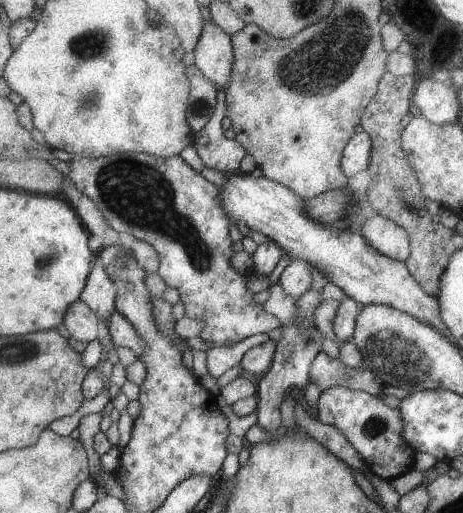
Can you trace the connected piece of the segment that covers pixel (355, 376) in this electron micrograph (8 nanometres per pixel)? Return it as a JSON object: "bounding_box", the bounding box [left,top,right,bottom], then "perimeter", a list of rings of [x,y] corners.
{"bounding_box":[309,350,393,401],"perimeter":[[[323,350],[322,352],[318,353],[318,356],[315,356],[313,365],[311,366],[311,373],[309,374],[309,380],[310,382],[316,383],[317,385],[320,386],[320,388],[322,389],[322,391],[326,390],[326,389],[331,389],[332,387],[348,387],[349,389],[356,389],[359,391],[364,391],[364,392],[368,392],[369,395],[375,396],[375,397],[380,397],[382,399],[387,399],[387,401],[393,401],[392,399],[388,399],[383,393],[382,393],[382,388],[384,385],[381,384],[381,382],[379,382],[377,380],[377,378],[374,376],[374,373],[372,371],[369,371],[368,369],[357,369],[357,368],[352,368],[351,366],[348,366],[340,357],[336,358],[332,358],[329,354],[326,354]]]}

